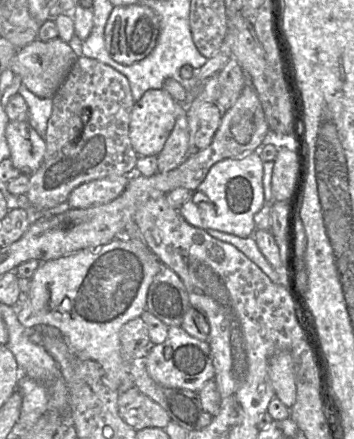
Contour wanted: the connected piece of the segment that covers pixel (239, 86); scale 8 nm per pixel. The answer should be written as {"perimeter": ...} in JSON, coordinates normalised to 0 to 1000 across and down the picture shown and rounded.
{"perimeter":[[[653,132],[616,166],[621,216],[610,237],[630,255],[664,237],[692,196],[692,178],[689,162],[664,132]]]}

